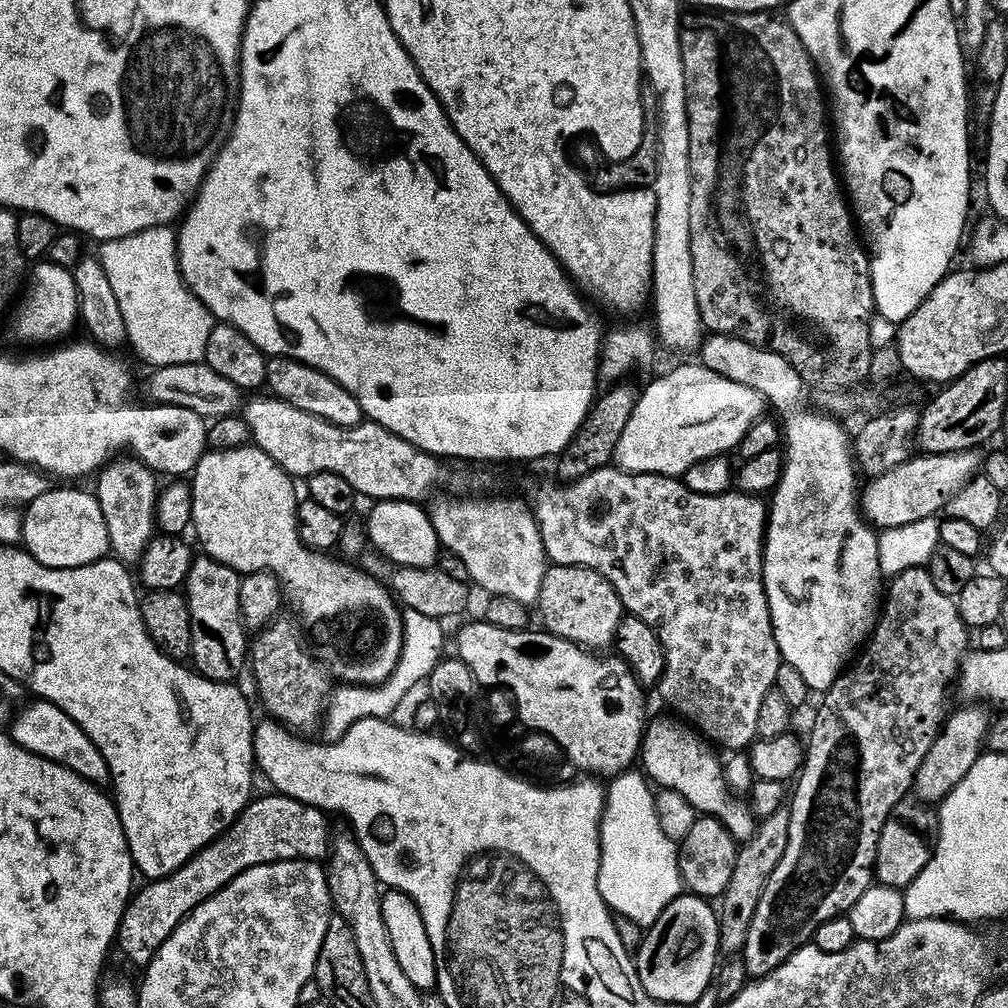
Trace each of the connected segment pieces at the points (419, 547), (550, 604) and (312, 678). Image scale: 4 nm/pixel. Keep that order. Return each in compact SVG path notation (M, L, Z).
M382 500L371 505L373 508L366 512L366 531L368 533L369 545L377 548L388 560L393 560L393 565L405 568L414 566L415 568L430 568L437 563L442 552L442 545L436 536L436 531L432 525L431 515L427 511L420 509L419 503L410 500Z
M549 563L544 569L538 607L547 631L589 650L609 647L615 641L618 622L626 614L612 583L581 564Z
M277 618L255 633L250 644L250 672L252 668L256 692L268 711L265 713L297 734L312 734L312 731L315 733L321 727L325 708L328 707L330 672L315 655L312 657L308 653L304 645L305 633L301 625L295 619L292 620Z

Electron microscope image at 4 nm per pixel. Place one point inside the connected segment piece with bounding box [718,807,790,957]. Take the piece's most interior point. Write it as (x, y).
(755, 861)

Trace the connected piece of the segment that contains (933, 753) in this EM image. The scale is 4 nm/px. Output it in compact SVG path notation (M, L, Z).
M976 702L964 707L968 708L960 708L957 712L955 709L945 719L930 750L926 750L926 758L922 758L922 766L918 766L914 796L915 799L929 806L948 797L950 790L954 790L954 786L958 782L962 782L966 770L970 770L970 766L974 766L974 762L980 757L982 749L985 747L990 723L990 712L987 712L989 709Z

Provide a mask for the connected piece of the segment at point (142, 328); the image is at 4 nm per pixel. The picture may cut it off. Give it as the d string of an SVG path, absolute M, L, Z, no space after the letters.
M168 226L147 228L117 240L105 240L99 248L98 259L118 300L130 347L152 368L182 362L201 363L206 354L206 338L210 338L214 317L184 283L184 277L180 274L180 262L176 258L176 232Z

